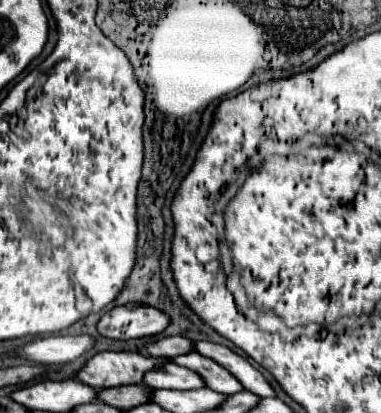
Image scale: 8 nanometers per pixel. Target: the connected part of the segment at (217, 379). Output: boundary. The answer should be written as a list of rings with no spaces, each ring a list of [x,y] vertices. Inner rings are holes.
[[[196,351],[176,355],[176,357],[172,357],[172,361],[176,365],[182,365],[182,367],[198,373],[204,379],[206,387],[210,387],[212,391],[218,391],[224,395],[242,391],[242,385],[226,369],[220,369],[220,365],[216,365],[214,361],[208,361],[208,357],[200,357],[200,353],[196,353]]]

